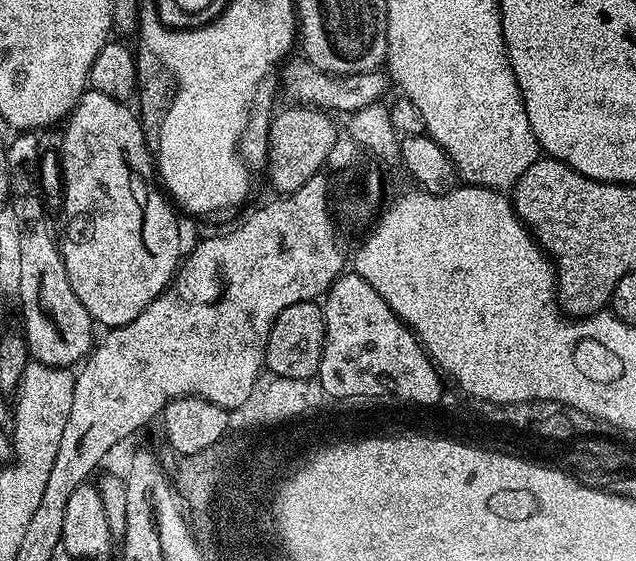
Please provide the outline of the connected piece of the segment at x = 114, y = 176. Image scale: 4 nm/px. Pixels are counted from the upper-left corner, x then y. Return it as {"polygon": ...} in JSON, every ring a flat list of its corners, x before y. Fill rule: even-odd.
{"polygon":[[86,89,70,112,61,134,65,235,60,235,59,245,63,264,67,268,67,280,71,280,71,288,75,288,75,296,79,296,79,302,87,308,94,323,101,325,102,322,105,328,131,324,131,320,135,320,135,316,173,281,183,258,181,230,173,215,174,207,159,189,155,158,145,139,141,119,129,108,111,96,103,96,103,92]]}

